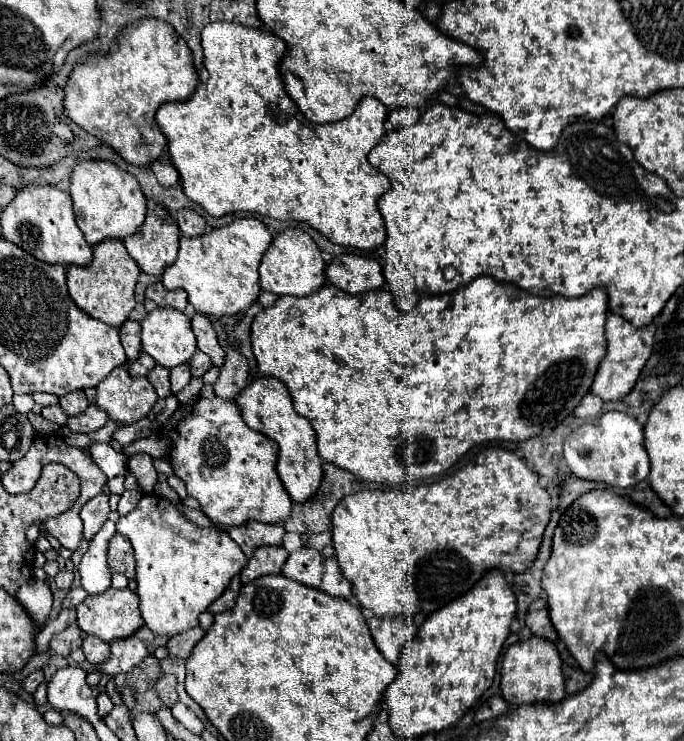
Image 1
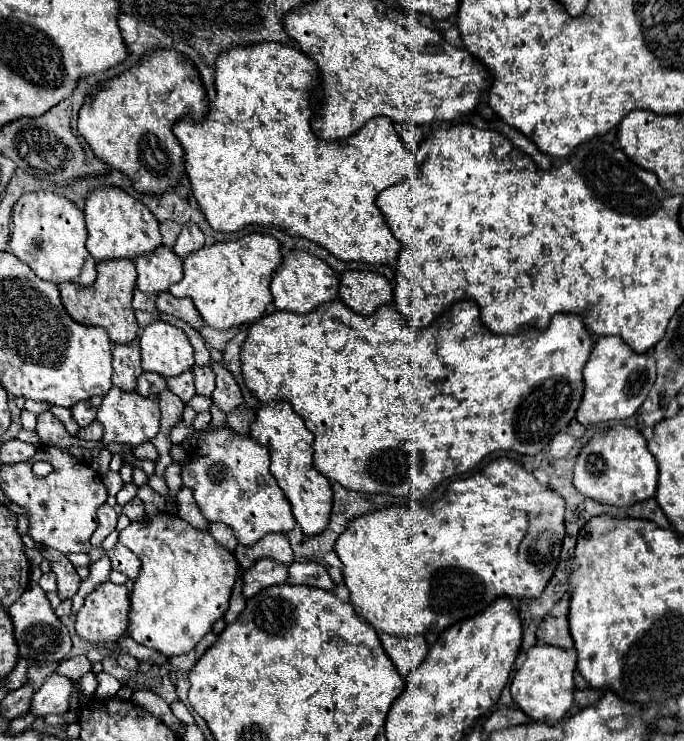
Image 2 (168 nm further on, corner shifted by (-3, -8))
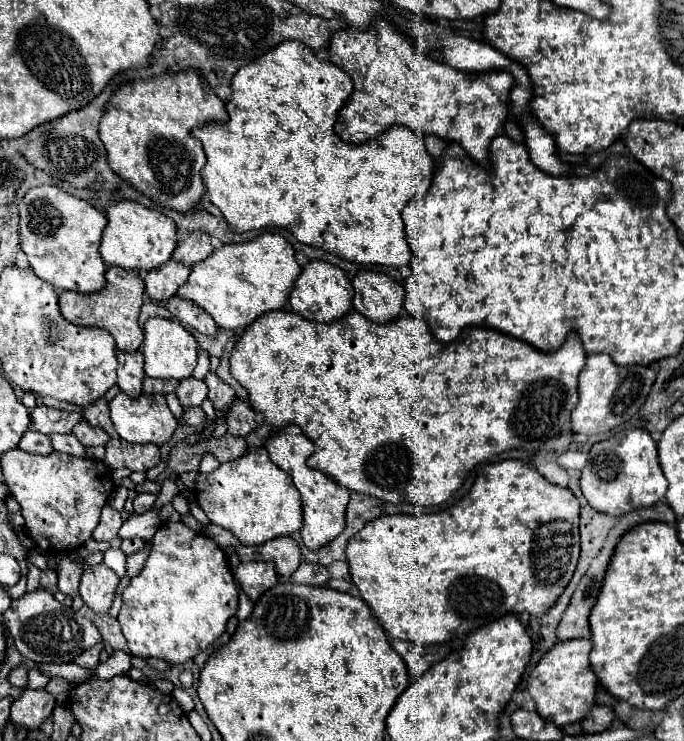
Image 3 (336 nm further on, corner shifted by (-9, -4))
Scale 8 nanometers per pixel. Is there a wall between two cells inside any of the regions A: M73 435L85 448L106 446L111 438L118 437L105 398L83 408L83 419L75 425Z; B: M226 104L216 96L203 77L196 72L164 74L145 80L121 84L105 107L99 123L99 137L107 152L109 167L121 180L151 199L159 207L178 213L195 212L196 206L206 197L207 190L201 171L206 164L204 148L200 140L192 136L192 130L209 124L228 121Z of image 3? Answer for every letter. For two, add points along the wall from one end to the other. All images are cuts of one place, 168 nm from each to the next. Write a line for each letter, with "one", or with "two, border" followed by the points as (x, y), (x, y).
A: two, border (83, 419), (93, 426), (101, 428), (111, 437)
B: one

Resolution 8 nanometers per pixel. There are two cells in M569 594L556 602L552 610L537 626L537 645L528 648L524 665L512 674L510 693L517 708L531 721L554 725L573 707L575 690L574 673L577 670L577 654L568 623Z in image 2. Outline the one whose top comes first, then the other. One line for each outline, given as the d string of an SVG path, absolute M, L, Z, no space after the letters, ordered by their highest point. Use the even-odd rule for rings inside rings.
M567 593L553 605L552 610L538 624L537 642L561 649L573 648L573 639L569 633L568 610L569 594Z
M537 642L537 645L528 648L525 655L524 665L512 674L510 693L514 704L529 720L554 725L573 707L574 673L577 670L576 650Z

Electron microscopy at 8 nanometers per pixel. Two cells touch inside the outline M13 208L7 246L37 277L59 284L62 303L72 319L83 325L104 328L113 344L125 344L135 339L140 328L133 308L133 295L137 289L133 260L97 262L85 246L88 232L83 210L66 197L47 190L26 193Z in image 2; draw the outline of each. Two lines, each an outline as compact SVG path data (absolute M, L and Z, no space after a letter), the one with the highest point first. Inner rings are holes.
M41 190L22 195L13 208L10 239L7 246L10 247L12 254L16 255L16 258L30 266L37 277L57 284L71 281L71 283L82 286L92 285L96 281L97 261L90 255L85 246L88 232L84 213L73 201L61 195L55 195L52 191Z
M132 259L105 260L97 262L96 281L92 285L82 286L63 281L59 283L59 289L62 303L74 321L102 327L113 344L125 344L140 333L133 308L136 280L137 272Z

